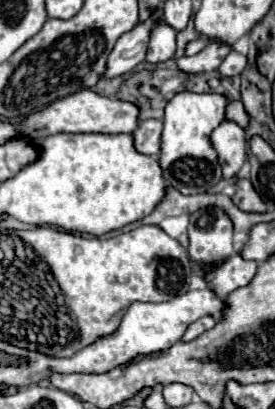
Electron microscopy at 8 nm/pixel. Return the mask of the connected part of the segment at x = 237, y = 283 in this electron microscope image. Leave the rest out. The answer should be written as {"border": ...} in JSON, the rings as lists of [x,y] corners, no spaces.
{"border":[[[235,253],[233,257],[227,257],[219,267],[217,265],[209,267],[203,279],[213,289],[213,293],[223,299],[231,291],[247,285],[255,273],[257,273],[257,263],[245,261],[239,253]]]}

